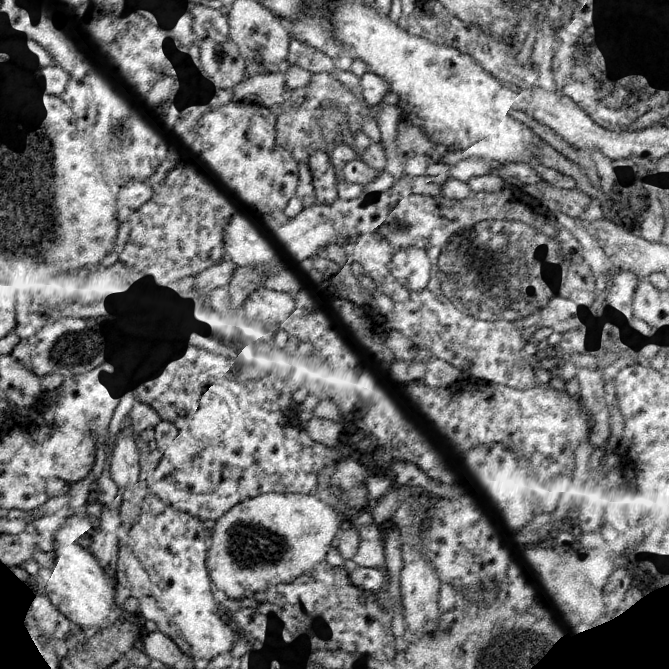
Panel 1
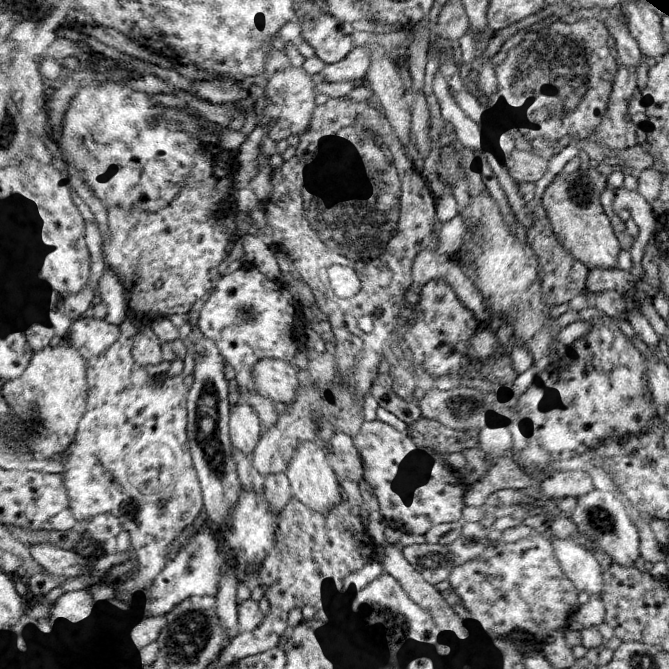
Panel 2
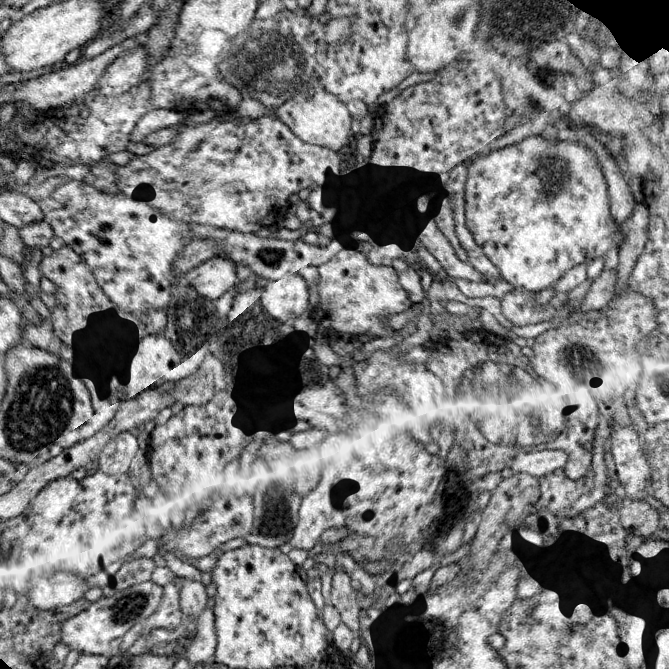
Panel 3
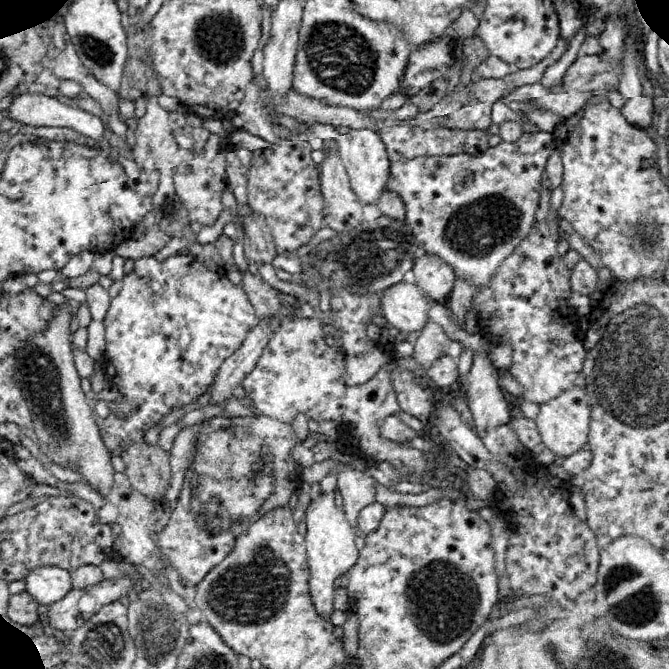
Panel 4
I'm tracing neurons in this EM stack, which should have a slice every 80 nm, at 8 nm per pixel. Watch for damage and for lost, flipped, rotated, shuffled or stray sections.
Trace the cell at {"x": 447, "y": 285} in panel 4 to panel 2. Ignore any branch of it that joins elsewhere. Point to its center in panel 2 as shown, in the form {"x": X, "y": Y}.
{"x": 245, "y": 429}

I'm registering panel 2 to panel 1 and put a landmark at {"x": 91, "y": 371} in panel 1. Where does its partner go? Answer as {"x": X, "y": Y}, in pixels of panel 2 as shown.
{"x": 168, "y": 611}

